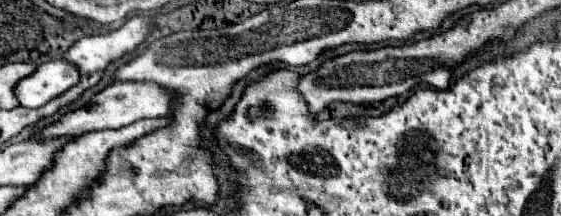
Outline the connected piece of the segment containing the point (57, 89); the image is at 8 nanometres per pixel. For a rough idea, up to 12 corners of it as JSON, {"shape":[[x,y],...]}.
{"shape":[[66,61],[20,79],[16,99],[38,109],[76,83]]}

